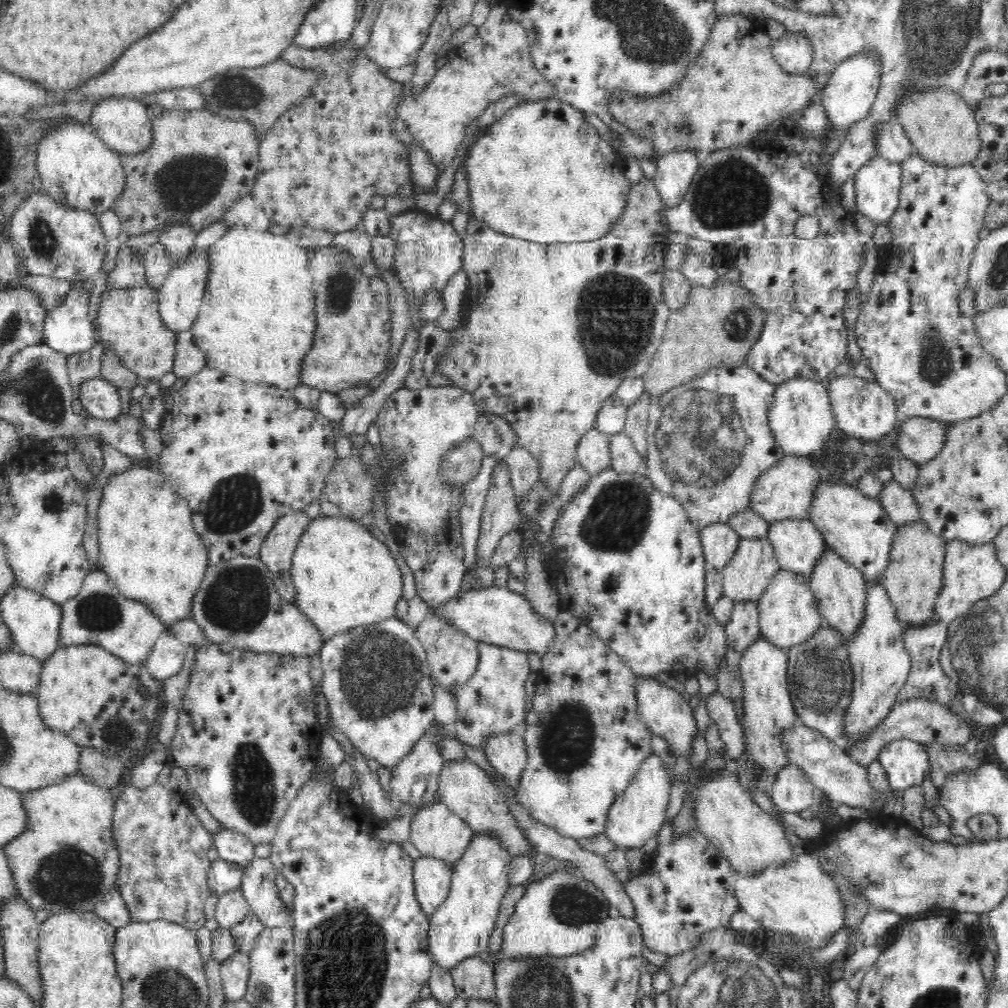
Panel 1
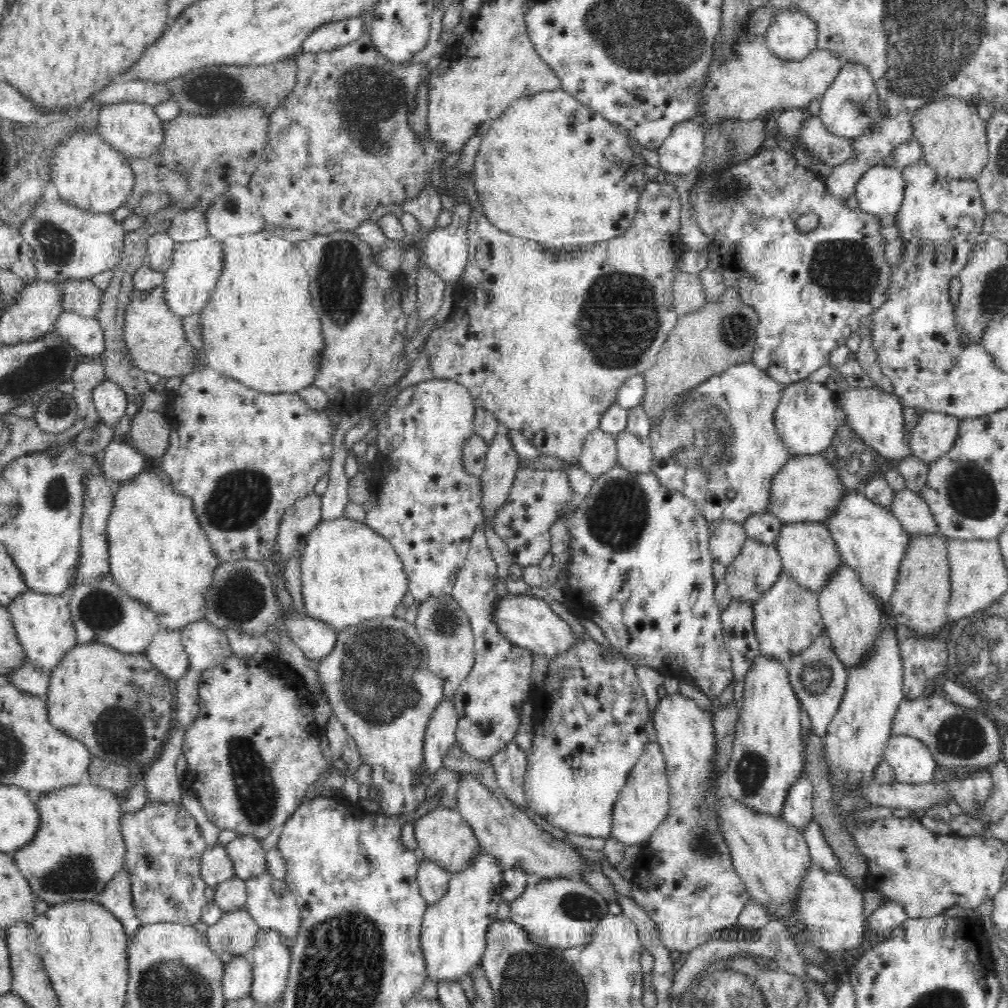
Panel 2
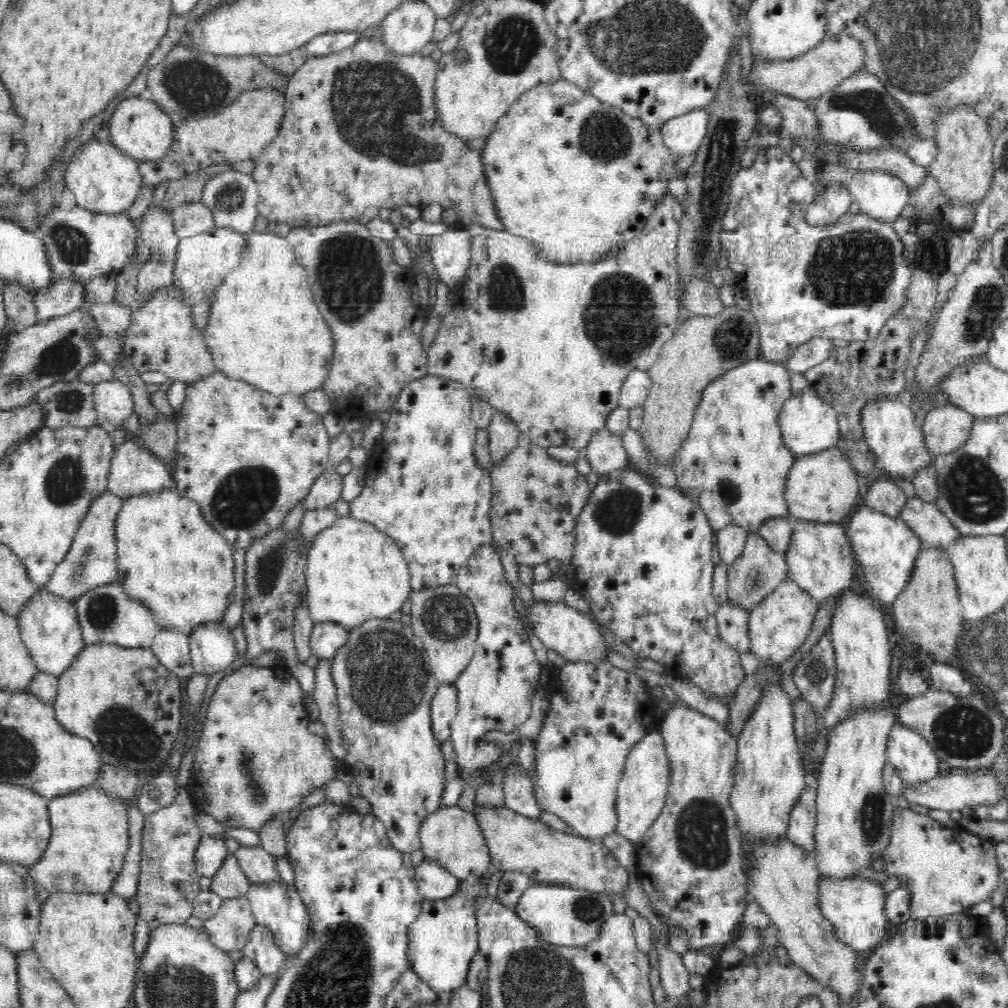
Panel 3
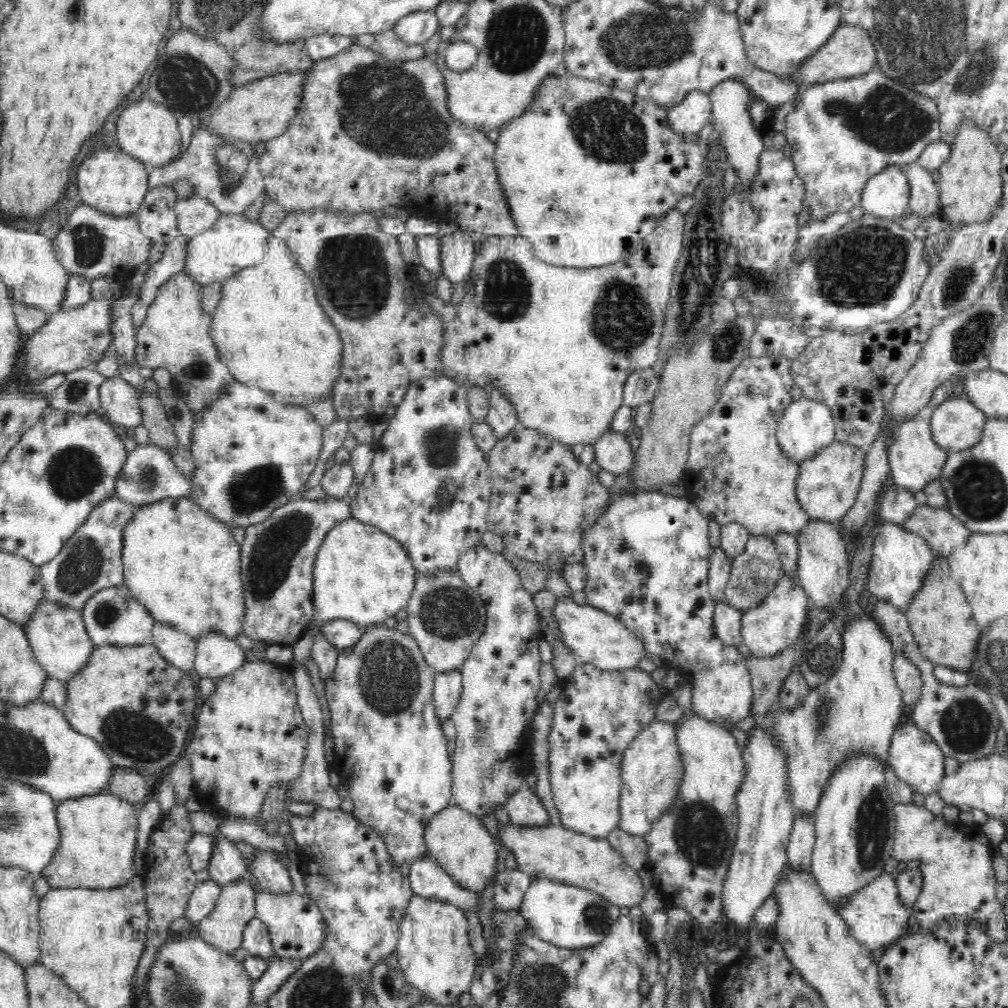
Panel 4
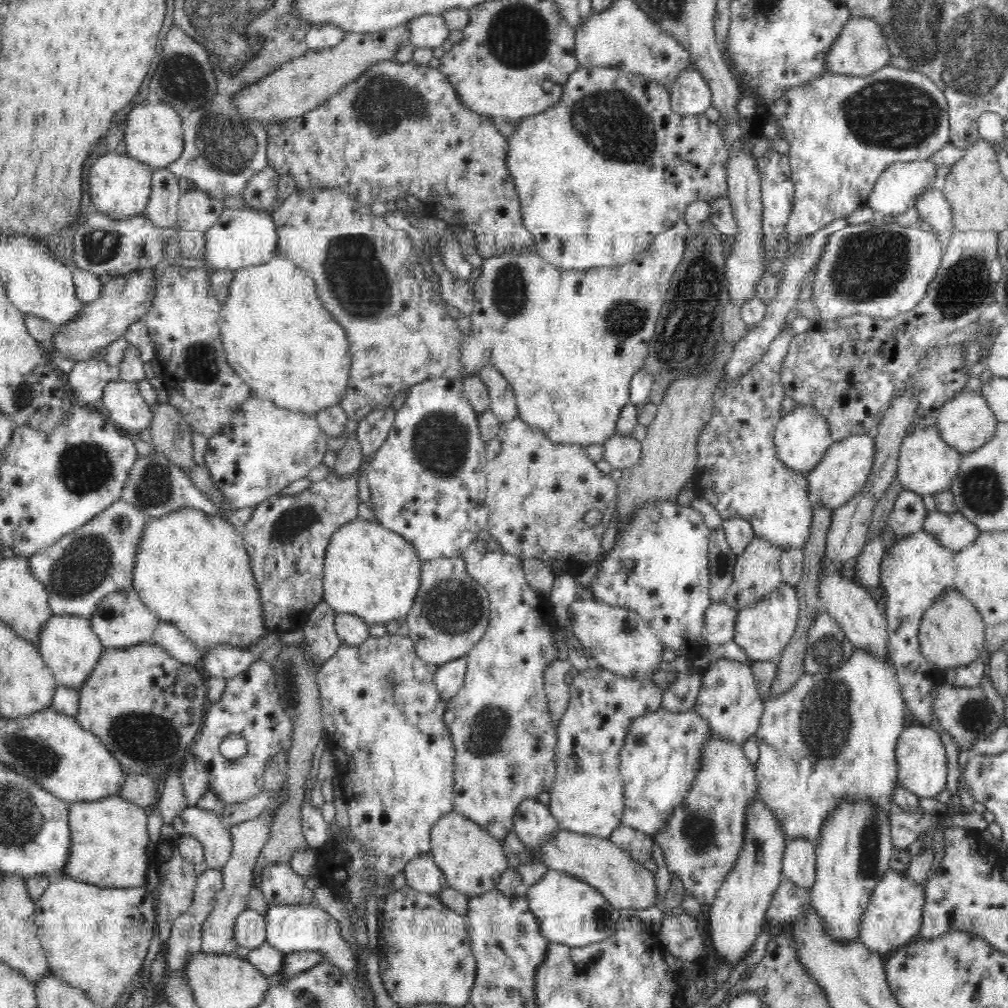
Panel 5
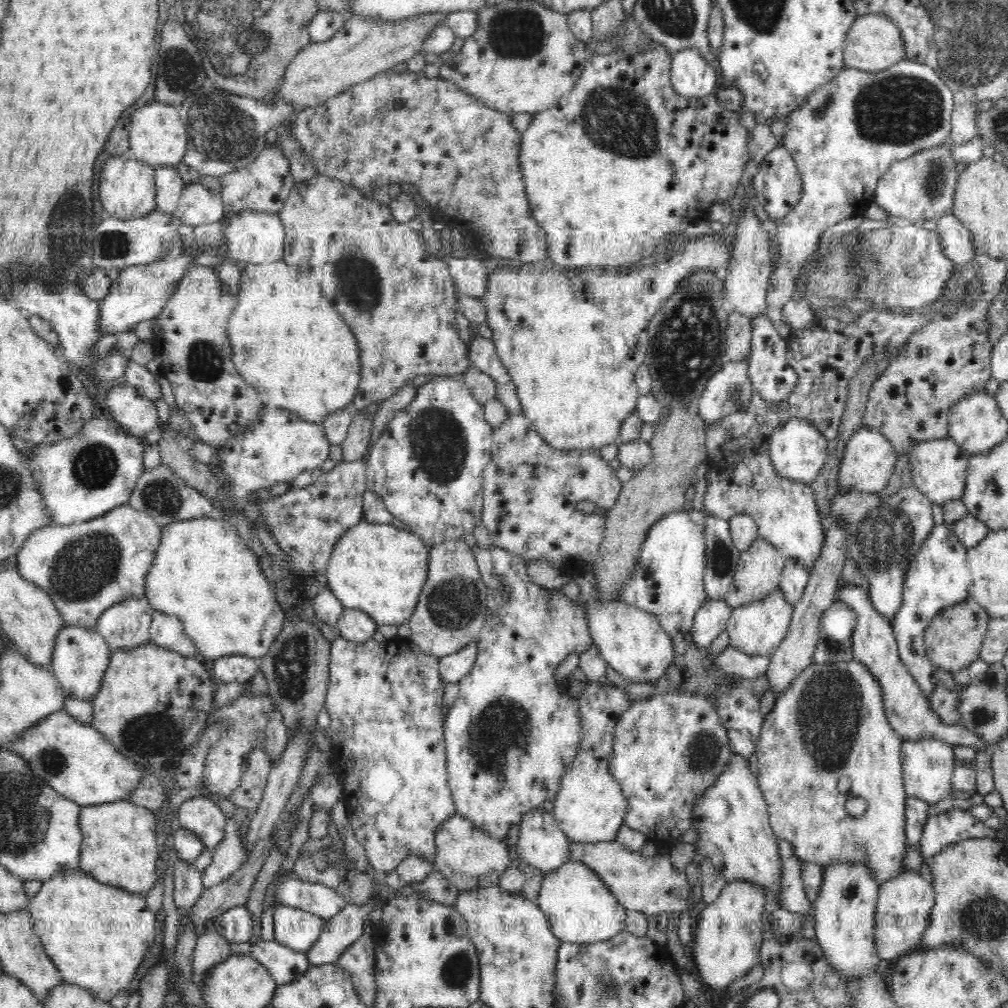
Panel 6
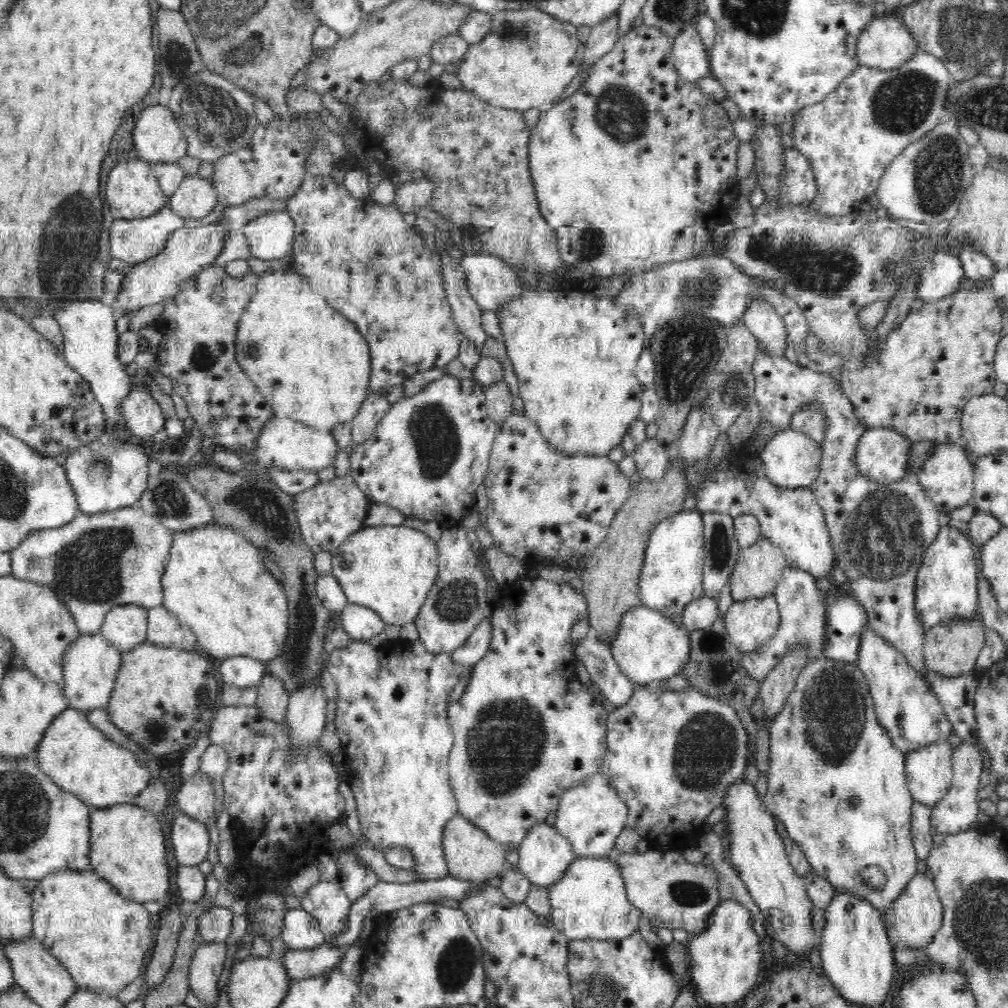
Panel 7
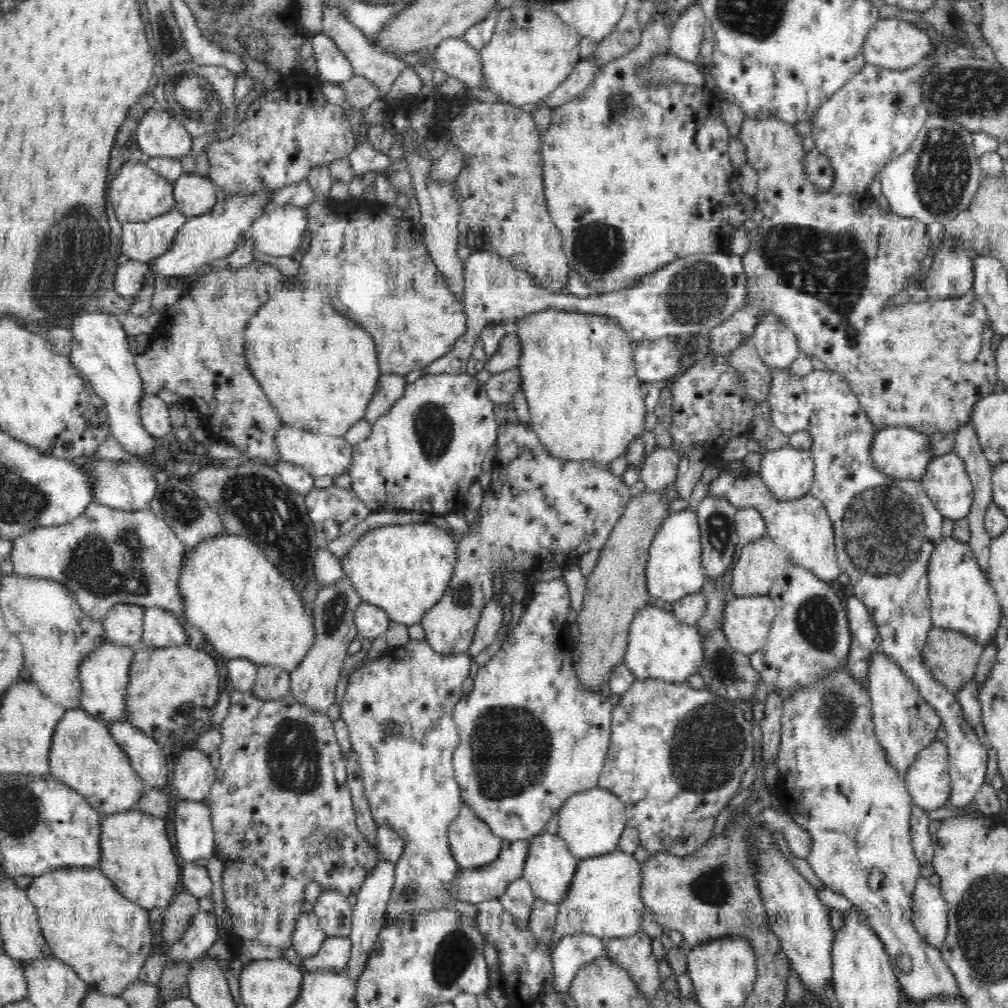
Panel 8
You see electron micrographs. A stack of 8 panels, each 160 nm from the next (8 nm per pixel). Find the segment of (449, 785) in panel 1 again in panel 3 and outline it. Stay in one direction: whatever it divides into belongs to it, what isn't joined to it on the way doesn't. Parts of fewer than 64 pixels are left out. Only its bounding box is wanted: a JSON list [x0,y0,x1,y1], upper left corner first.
[473,805,629,895]

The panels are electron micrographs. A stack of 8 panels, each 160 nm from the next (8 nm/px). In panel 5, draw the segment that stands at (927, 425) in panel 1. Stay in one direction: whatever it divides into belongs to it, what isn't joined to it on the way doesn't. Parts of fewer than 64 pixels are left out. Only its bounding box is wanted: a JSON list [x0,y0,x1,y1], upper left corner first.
[934,387,997,453]

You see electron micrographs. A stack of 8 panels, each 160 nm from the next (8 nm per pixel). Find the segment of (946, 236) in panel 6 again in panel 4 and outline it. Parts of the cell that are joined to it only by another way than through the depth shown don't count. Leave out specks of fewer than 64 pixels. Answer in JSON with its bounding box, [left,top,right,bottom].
[899,162,941,216]

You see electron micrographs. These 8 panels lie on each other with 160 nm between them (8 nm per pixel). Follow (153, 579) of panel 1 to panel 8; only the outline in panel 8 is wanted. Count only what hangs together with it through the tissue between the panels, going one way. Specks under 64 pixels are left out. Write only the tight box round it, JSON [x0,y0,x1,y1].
[179,534,314,671]

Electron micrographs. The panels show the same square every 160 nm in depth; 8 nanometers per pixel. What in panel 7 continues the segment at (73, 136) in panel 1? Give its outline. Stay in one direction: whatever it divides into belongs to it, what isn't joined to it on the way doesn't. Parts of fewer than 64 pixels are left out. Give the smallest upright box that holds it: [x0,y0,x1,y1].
[105,158,169,219]

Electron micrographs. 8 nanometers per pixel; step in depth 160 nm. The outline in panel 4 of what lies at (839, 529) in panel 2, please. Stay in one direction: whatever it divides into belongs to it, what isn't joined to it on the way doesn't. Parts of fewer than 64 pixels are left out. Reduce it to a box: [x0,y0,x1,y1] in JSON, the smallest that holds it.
[866,521,935,613]

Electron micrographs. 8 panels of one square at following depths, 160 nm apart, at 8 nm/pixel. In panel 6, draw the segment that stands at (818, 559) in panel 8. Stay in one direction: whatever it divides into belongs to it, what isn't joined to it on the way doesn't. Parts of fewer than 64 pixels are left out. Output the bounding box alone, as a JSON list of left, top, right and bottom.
[703,393,826,570]

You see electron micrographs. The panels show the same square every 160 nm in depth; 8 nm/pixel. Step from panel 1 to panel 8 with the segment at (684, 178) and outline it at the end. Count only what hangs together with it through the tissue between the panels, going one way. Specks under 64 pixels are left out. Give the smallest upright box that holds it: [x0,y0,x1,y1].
[669,3,709,63]

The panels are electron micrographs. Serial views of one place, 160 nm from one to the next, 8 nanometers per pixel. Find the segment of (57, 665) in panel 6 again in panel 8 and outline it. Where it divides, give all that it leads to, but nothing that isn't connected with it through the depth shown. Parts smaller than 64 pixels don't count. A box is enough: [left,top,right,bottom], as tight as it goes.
[79,641,135,724]

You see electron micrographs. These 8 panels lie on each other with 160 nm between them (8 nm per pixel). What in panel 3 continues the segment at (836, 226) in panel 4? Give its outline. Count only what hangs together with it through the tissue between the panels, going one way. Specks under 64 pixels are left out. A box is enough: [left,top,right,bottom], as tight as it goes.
[805,183,853,226]

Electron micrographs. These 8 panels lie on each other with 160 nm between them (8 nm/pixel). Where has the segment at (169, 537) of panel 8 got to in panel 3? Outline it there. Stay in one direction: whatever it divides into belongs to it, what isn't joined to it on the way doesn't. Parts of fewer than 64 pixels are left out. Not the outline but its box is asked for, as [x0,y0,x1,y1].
[44,490,124,601]

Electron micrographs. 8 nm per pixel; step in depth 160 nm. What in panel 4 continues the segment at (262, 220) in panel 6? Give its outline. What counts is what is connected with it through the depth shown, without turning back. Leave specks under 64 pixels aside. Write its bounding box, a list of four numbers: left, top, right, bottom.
[182,214,273,287]

